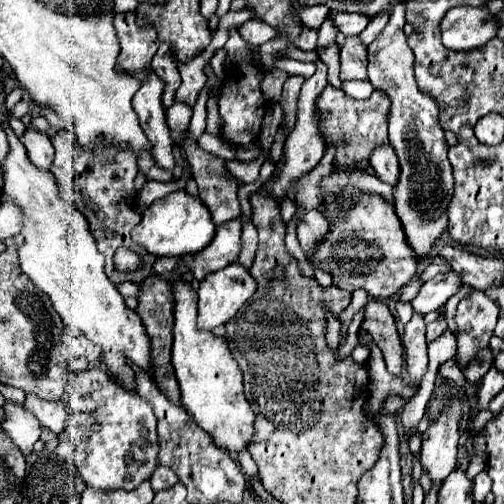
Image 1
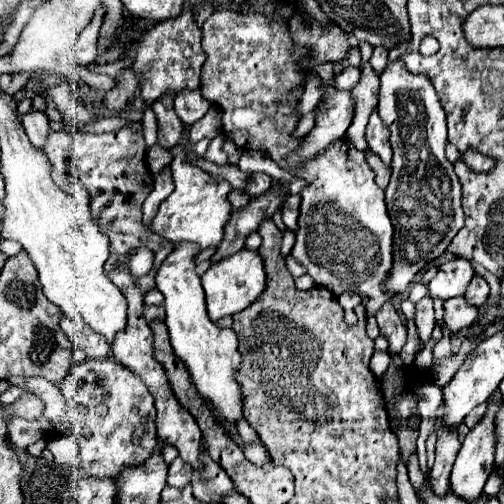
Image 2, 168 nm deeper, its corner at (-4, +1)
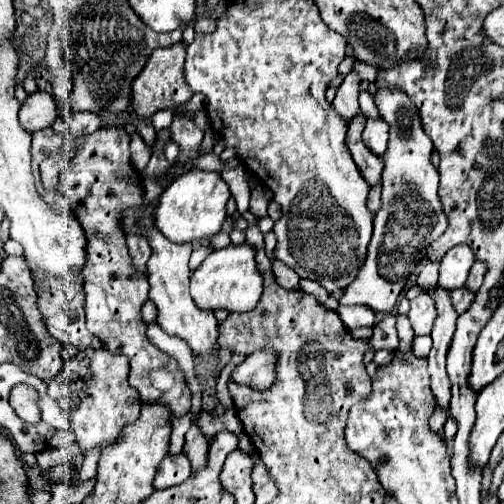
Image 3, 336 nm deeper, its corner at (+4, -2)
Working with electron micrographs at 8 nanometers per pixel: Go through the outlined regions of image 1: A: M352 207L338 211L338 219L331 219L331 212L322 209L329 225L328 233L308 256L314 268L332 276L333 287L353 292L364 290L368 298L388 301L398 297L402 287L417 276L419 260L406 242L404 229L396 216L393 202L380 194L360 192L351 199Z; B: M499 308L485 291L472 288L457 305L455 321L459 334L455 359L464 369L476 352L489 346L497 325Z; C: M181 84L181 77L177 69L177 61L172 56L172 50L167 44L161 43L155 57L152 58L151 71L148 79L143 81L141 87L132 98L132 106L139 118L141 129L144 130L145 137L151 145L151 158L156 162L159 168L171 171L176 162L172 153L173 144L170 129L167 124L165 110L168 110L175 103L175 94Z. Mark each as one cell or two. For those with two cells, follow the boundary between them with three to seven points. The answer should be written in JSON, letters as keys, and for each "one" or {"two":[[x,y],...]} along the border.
{"A":"one","B":"one","C":{"two":[[151,71],[163,85],[160,97],[164,110]]}}

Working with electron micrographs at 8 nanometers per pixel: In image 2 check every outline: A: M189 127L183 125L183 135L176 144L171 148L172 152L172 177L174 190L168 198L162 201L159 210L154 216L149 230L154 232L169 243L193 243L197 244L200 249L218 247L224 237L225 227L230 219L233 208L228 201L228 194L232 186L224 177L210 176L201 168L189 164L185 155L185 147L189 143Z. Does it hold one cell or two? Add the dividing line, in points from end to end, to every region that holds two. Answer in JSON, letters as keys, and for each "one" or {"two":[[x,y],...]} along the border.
{"A":"one"}

